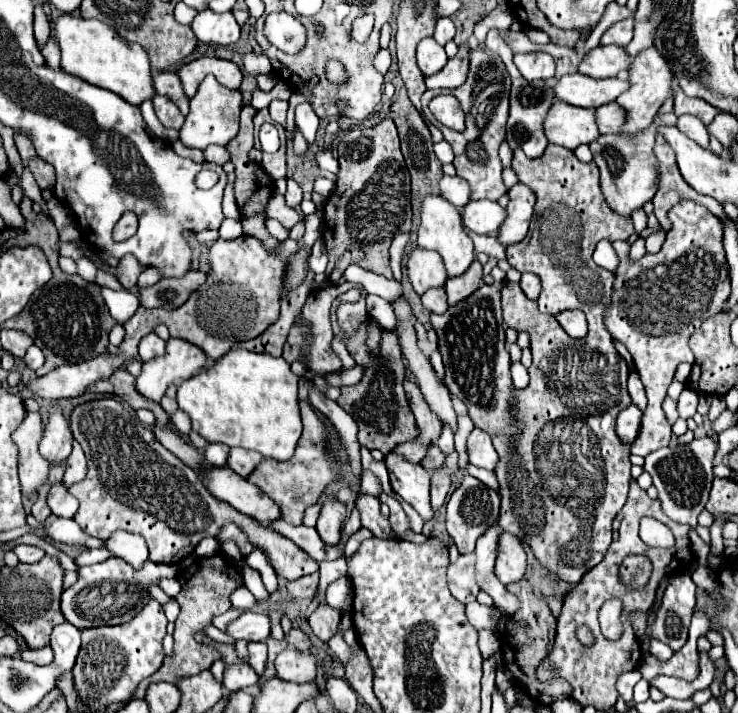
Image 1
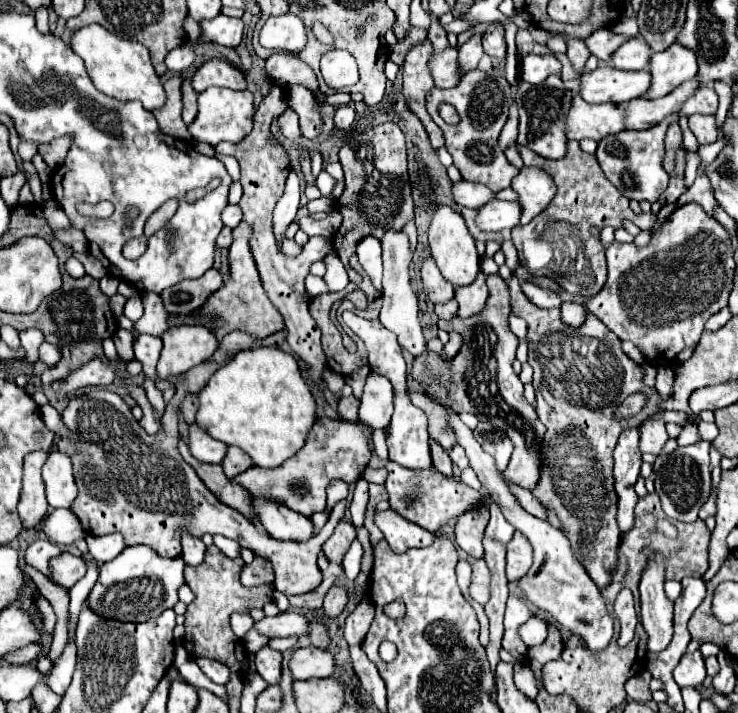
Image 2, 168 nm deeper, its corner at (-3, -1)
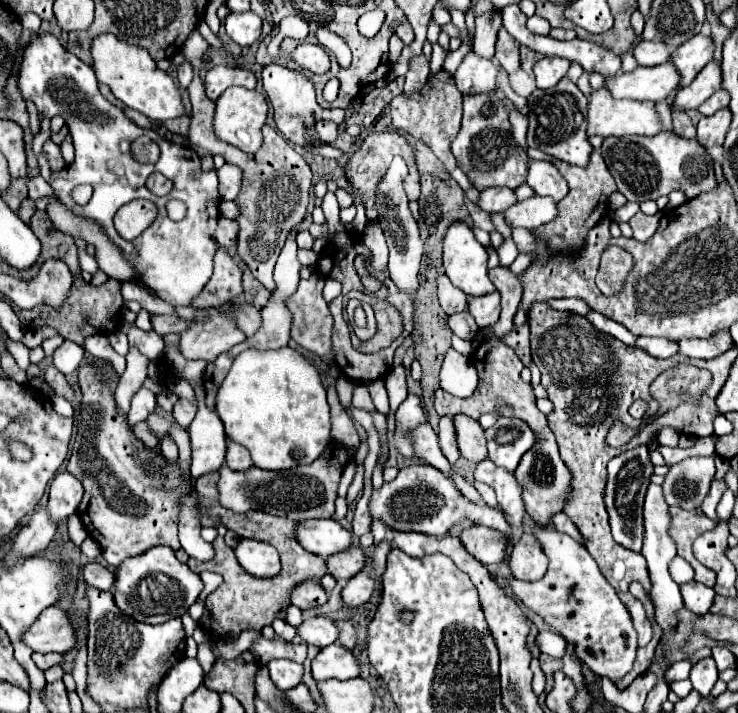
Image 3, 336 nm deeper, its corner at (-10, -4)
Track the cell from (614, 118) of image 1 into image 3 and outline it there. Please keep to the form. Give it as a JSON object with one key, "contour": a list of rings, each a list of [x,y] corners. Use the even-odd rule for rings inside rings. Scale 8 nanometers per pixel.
{"contour":[[[710,61],[688,87],[680,89],[680,93],[676,95],[676,99],[672,103],[672,109],[678,109],[678,111],[696,109],[708,97],[712,97],[712,93],[716,93],[720,87],[722,87],[722,71],[720,71],[718,63]]]}

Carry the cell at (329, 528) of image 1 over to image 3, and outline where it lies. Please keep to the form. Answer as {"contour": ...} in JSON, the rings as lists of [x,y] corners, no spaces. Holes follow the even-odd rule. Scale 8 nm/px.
{"contour":[[[350,545],[350,549],[334,553],[326,559],[328,571],[338,579],[338,581],[346,581],[350,577],[354,577],[358,571],[362,571],[364,567],[364,553],[360,547]]]}

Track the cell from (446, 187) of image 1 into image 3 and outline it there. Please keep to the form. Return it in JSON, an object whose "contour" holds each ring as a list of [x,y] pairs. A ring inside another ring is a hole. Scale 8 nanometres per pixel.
{"contour":[[[504,187],[486,189],[480,193],[480,199],[478,199],[478,207],[482,211],[488,211],[488,213],[502,213],[504,209],[508,209],[514,203],[516,203],[514,191],[504,189]]]}

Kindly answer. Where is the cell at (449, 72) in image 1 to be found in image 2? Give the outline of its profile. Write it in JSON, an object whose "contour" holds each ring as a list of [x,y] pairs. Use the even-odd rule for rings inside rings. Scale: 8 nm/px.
{"contour":[[[473,34],[461,48],[459,48],[459,62],[461,62],[461,70],[469,72],[473,68],[477,68],[479,60],[483,56],[483,46],[481,46],[481,34]]]}

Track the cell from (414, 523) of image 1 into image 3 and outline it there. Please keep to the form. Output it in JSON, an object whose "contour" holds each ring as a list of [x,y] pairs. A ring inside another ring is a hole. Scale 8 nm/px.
{"contour":[[[416,463],[416,465],[400,469],[398,477],[392,483],[384,483],[380,489],[372,491],[370,511],[372,511],[372,517],[382,519],[390,529],[418,531],[418,533],[426,533],[426,535],[434,535],[434,537],[446,535],[450,531],[450,527],[462,519],[468,519],[476,525],[486,525],[490,529],[500,531],[508,539],[504,563],[508,563],[508,559],[510,559],[510,551],[512,551],[514,541],[512,541],[512,529],[506,523],[504,515],[494,507],[488,507],[484,501],[480,501],[480,503],[468,501],[456,489],[452,479],[446,477],[442,471],[438,471],[432,465]]]}

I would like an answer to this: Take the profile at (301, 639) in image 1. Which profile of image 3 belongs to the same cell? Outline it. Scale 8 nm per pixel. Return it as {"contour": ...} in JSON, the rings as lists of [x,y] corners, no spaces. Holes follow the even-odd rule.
{"contour":[[[336,621],[336,627],[340,631],[338,635],[338,645],[346,647],[346,649],[354,649],[356,645],[356,631],[348,621]]]}

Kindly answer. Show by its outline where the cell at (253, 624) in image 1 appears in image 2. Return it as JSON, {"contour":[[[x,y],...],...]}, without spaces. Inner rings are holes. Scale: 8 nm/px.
{"contour":[[[285,612],[285,614],[277,614],[275,618],[263,618],[261,622],[255,624],[255,628],[269,636],[269,638],[285,638],[285,636],[307,636],[309,632],[309,620],[299,614],[299,612]]]}

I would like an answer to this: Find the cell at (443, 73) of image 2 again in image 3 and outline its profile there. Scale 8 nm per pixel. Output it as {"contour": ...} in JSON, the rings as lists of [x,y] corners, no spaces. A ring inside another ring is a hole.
{"contour":[[[470,51],[456,69],[454,81],[462,93],[490,93],[496,89],[496,75],[498,67],[492,61],[476,57],[476,53]]]}

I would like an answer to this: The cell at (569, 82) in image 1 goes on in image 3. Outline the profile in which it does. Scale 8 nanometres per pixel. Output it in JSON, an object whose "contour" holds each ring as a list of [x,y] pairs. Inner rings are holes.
{"contour":[[[664,63],[656,67],[636,67],[630,73],[618,73],[608,77],[604,87],[614,99],[658,103],[676,89],[678,81],[680,75],[672,69],[672,63]]]}

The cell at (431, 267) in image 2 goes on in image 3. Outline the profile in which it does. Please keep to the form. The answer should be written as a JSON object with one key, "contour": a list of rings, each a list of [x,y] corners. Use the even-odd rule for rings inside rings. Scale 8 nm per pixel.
{"contour":[[[446,273],[438,275],[436,281],[438,281],[438,299],[440,299],[440,305],[442,305],[444,313],[446,313],[446,315],[452,315],[452,313],[464,311],[464,309],[466,309],[468,295],[466,295],[464,291],[456,289],[456,287],[450,283],[450,279],[448,279]]]}

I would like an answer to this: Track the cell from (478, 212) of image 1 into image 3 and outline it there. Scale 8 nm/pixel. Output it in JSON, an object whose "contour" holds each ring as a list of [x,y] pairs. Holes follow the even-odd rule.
{"contour":[[[530,197],[514,203],[502,215],[510,227],[534,229],[556,217],[556,203],[550,197]]]}

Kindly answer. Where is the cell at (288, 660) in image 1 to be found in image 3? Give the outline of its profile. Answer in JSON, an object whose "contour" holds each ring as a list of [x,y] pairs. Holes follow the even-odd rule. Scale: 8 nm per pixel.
{"contour":[[[336,643],[320,649],[320,653],[312,659],[312,677],[316,681],[332,679],[332,677],[346,681],[358,675],[360,675],[360,667],[354,655]]]}

